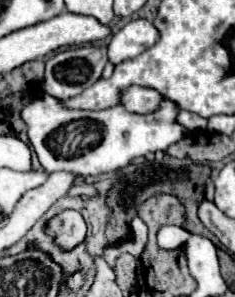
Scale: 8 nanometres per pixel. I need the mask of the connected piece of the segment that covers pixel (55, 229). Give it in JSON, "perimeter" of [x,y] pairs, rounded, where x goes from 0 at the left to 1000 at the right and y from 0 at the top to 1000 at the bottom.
{"perimeter":[[[277,707],[268,721],[243,721],[217,741],[200,741],[191,788],[209,788],[268,848],[294,848],[362,815],[370,761],[336,714],[302,721],[302,707]]]}

